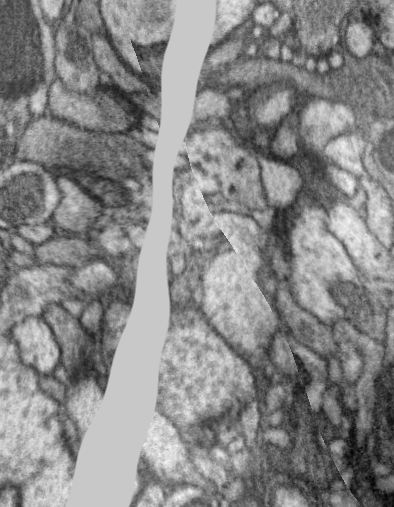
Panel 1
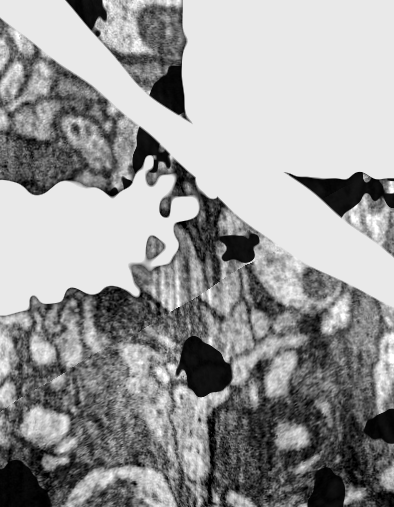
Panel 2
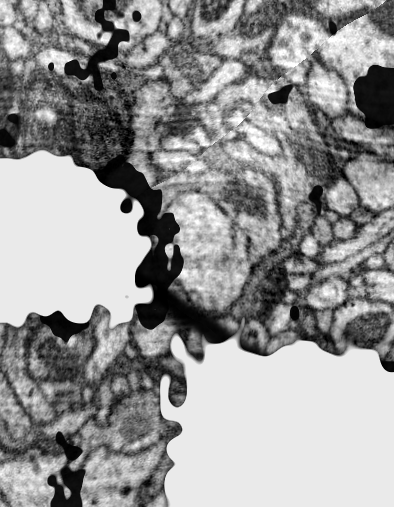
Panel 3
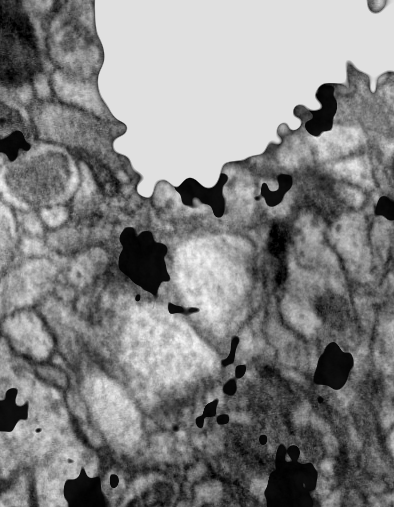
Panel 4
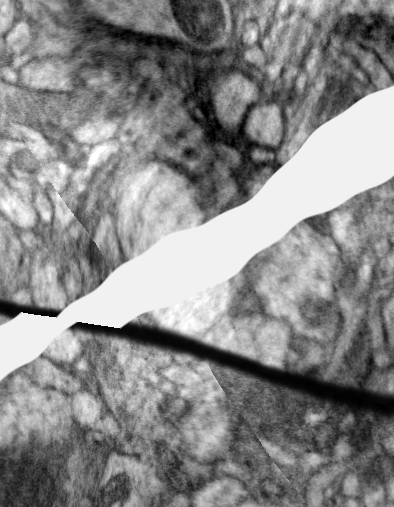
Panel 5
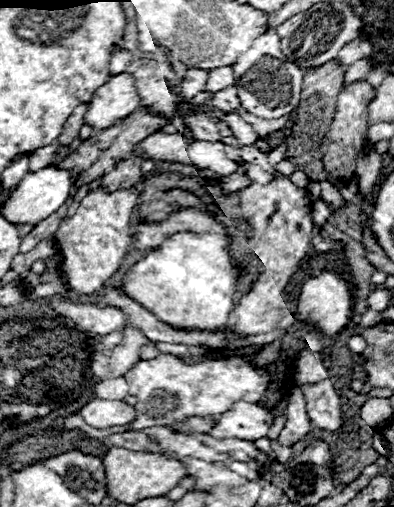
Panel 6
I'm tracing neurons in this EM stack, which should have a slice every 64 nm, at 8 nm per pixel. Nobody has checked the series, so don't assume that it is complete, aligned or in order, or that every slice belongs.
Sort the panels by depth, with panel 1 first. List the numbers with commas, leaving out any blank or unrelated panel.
1, 4, 6, 3, 5, 2

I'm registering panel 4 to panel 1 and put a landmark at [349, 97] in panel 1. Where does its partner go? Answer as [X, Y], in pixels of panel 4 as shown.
[361, 121]

